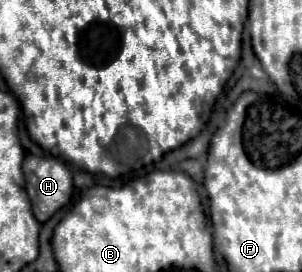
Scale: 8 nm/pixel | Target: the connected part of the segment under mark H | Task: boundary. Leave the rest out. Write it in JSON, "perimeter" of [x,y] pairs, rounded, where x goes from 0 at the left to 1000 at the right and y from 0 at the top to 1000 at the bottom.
{"perimeter":[[[93,566],[76,599],[86,702],[126,816],[152,816],[238,721],[238,640],[175,574]]]}

